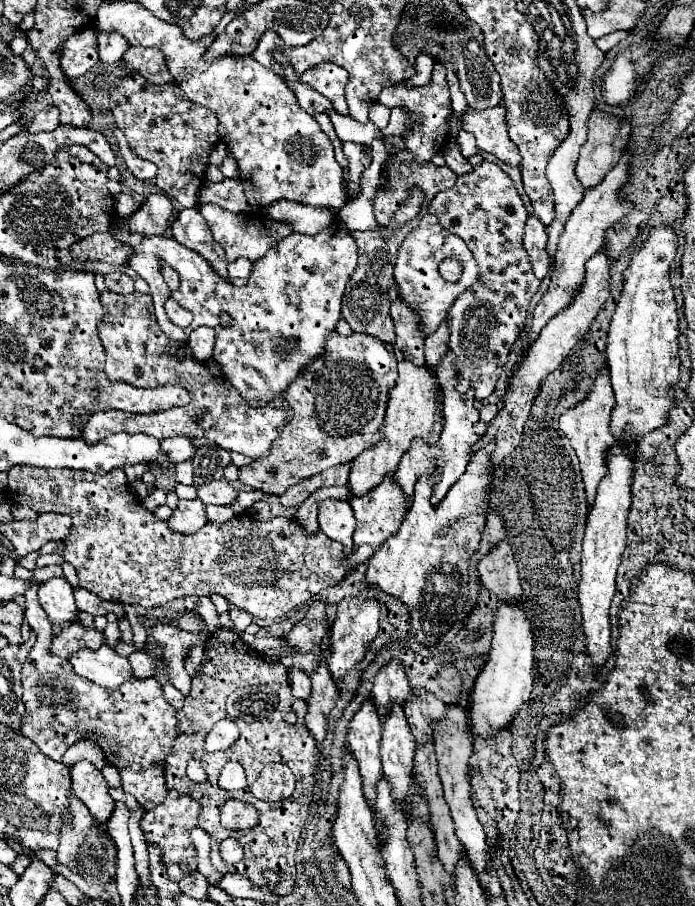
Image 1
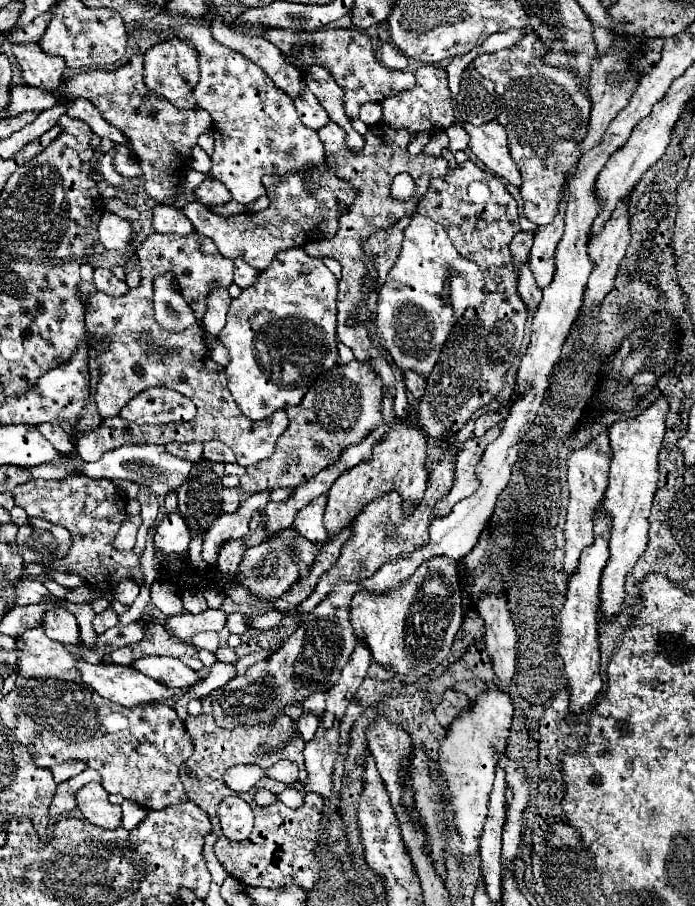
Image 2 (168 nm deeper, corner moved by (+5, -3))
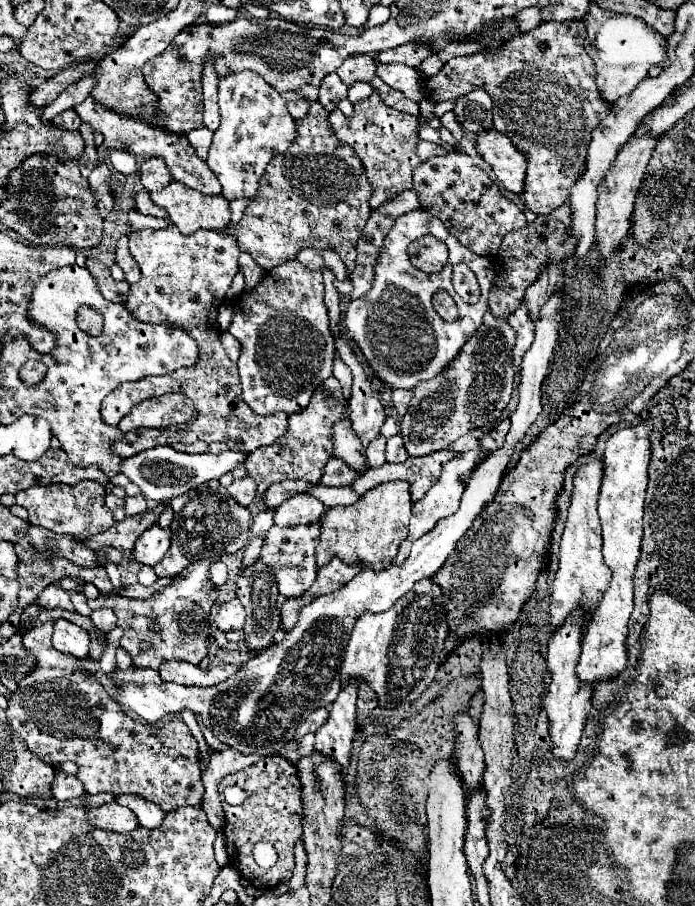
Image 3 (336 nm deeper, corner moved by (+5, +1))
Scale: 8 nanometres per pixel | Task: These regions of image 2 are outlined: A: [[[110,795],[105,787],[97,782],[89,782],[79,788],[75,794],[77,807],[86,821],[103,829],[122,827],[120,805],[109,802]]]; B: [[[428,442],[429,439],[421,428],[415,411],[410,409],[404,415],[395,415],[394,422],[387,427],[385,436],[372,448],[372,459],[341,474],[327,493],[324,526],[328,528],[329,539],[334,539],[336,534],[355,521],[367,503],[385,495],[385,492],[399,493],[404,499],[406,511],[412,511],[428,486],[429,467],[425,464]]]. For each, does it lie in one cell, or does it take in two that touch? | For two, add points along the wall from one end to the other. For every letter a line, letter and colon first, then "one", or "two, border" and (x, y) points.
A: one
B: one

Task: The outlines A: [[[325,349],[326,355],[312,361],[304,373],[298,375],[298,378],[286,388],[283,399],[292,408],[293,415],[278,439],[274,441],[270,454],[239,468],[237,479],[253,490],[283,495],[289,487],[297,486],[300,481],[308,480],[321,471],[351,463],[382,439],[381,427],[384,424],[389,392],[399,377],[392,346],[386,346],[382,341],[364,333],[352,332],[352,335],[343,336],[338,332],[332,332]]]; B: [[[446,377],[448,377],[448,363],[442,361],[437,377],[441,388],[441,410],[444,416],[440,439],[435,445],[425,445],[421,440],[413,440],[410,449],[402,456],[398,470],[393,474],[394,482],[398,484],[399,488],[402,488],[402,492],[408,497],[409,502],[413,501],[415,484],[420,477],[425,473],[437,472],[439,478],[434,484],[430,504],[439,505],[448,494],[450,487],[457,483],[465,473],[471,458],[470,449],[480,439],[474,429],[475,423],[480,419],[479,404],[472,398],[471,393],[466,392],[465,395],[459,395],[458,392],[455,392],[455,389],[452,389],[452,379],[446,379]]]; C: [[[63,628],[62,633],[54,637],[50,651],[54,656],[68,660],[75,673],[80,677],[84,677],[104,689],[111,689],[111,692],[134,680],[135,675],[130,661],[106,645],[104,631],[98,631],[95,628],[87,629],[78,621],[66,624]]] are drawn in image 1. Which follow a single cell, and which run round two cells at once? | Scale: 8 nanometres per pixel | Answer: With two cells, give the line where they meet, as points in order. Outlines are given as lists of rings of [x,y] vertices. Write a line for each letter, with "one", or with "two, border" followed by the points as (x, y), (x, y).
A: one
B: one
C: two, border (105, 645), (95, 650), (84, 647), (66, 659)

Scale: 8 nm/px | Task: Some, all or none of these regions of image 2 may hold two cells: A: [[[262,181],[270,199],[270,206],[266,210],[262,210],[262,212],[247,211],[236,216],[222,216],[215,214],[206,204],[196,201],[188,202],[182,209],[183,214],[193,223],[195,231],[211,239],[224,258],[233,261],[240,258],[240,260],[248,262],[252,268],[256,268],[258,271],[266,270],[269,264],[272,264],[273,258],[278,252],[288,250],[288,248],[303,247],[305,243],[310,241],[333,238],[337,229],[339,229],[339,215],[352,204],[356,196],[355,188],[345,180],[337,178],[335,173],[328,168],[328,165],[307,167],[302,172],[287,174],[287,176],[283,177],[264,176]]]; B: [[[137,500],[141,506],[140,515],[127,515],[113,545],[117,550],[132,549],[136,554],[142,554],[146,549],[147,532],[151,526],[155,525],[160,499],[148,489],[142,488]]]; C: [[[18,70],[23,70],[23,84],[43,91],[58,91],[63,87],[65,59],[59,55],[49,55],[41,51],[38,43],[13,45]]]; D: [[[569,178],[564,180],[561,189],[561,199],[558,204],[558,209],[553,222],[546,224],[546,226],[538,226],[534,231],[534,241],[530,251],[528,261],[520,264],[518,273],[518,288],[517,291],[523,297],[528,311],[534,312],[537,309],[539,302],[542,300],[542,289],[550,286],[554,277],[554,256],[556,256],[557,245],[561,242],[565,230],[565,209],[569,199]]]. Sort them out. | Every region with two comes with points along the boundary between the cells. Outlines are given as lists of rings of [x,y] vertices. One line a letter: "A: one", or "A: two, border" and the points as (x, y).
A: one
B: two, border (140, 515), (141, 523), (136, 533), (133, 548)
C: one
D: two, border (528, 261), (527, 263), (536, 283), (542, 288)

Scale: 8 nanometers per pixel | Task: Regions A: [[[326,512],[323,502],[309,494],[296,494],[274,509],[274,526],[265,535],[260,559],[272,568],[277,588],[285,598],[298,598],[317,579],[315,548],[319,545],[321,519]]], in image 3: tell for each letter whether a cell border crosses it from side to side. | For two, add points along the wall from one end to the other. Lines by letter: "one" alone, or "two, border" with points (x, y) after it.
A: two, border (320, 519), (308, 524), (274, 525)

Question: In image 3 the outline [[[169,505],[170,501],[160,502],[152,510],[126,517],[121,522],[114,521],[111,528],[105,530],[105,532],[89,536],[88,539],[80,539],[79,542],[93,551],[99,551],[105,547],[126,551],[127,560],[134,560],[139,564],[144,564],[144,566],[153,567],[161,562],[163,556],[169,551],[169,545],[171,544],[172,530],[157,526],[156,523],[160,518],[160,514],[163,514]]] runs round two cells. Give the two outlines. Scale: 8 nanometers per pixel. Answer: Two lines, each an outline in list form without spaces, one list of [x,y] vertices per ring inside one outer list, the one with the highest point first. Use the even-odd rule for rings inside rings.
[[[170,501],[160,502],[152,510],[126,517],[121,522],[114,521],[111,528],[105,532],[89,536],[88,539],[80,539],[79,542],[93,551],[99,551],[105,547],[131,551],[137,537],[156,524],[160,514],[163,514],[169,505]]]
[[[157,523],[143,532],[135,540],[131,551],[127,552],[127,560],[134,560],[144,566],[155,566],[167,551],[172,540],[172,530],[157,526]]]

